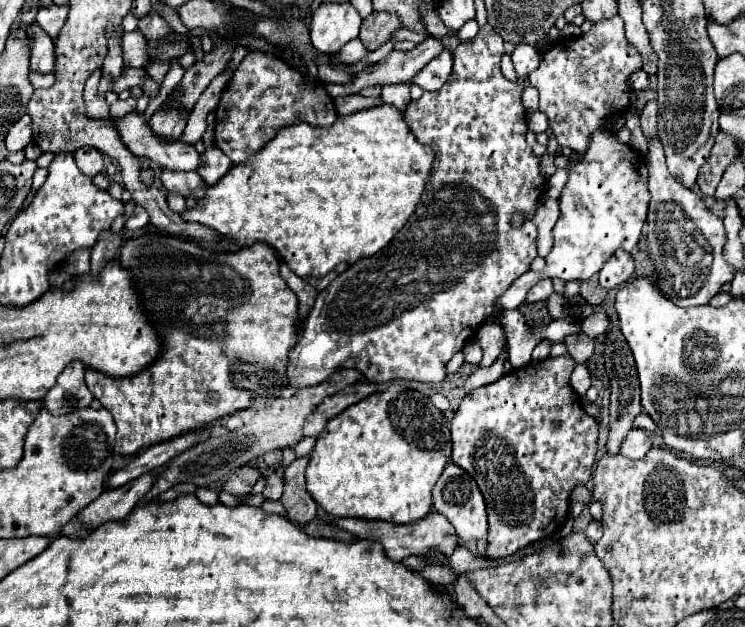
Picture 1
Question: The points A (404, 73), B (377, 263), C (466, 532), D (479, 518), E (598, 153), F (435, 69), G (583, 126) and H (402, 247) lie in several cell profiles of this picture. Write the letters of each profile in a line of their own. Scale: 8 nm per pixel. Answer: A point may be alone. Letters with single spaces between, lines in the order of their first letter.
A
B H
C D
E
F
G

